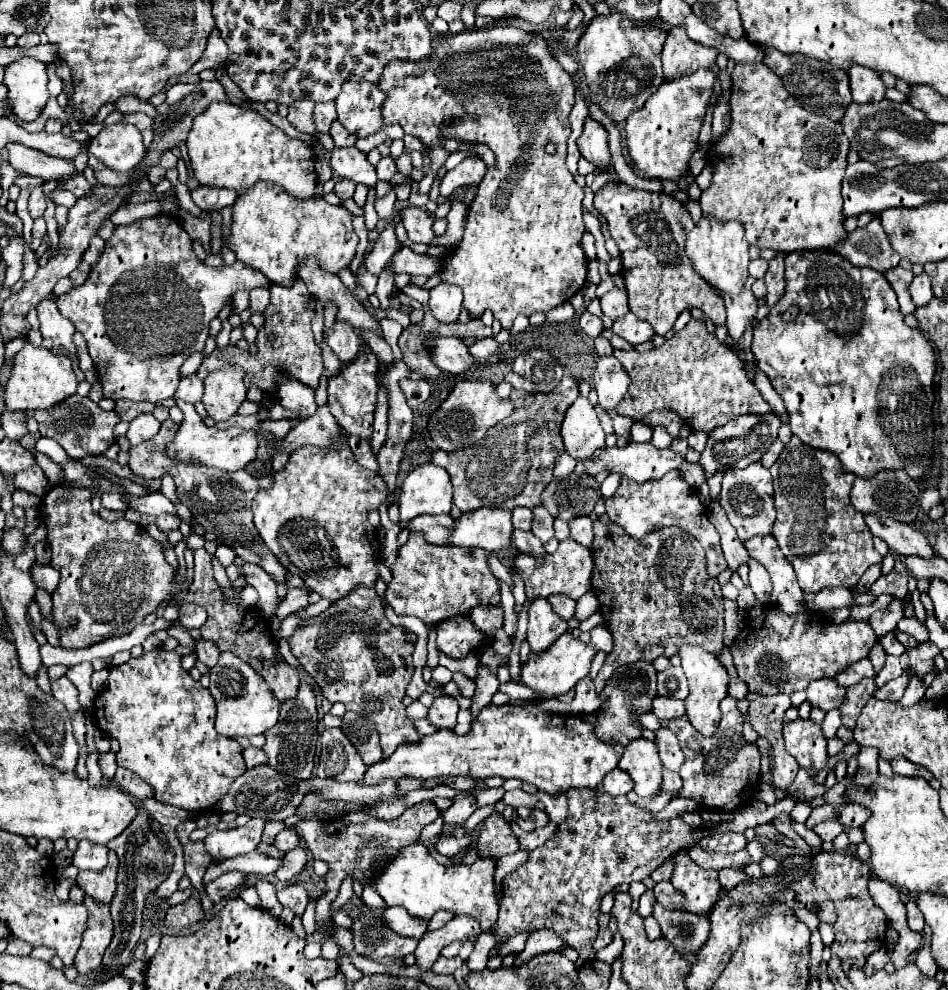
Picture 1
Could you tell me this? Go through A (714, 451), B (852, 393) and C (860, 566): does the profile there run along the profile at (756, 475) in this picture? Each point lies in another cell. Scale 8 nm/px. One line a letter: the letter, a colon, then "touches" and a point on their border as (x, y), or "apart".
A: touches (742, 467)
B: apart
C: touches (773, 500)

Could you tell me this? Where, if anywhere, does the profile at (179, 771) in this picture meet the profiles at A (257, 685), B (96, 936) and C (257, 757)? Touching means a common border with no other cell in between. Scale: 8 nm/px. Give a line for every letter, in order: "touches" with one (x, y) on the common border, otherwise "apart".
A: touches (216, 715)
B: apart
C: touches (243, 759)

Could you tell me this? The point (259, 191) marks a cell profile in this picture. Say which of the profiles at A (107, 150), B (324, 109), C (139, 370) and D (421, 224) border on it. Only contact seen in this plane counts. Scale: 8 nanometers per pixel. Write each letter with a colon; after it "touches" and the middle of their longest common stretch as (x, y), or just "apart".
A: apart
B: apart
C: touches (255, 269)
D: apart

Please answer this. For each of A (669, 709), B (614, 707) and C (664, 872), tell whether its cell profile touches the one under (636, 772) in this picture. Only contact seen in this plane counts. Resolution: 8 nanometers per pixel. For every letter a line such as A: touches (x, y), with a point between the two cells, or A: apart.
A: apart
B: touches (633, 739)
C: apart

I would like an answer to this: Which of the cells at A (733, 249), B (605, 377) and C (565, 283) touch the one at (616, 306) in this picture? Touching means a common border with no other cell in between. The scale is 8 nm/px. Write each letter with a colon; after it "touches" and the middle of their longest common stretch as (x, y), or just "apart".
A: apart
B: apart
C: apart

